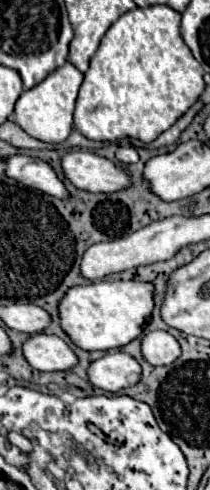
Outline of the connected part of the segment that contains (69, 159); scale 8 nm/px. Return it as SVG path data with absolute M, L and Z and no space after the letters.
M87 150L69 152L61 158L65 178L79 190L117 192L131 186L131 178L111 160Z

